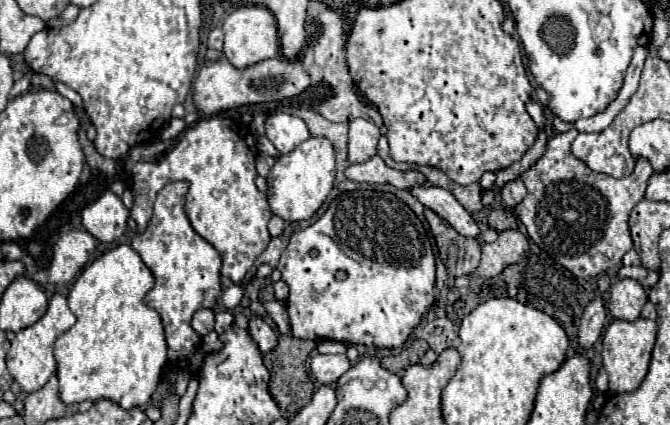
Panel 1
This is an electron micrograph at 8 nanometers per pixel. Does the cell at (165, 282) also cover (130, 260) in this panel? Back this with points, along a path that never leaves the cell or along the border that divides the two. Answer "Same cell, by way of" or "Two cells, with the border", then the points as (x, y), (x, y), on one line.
Two cells, with the border (129, 242), (132, 248), (140, 254), (140, 258), (148, 266), (155, 278), (154, 288), (146, 294), (145, 302)

